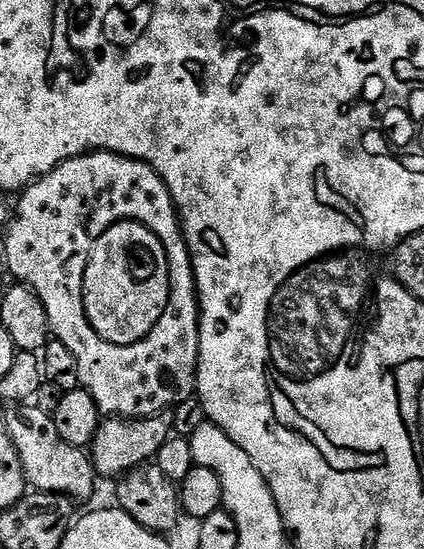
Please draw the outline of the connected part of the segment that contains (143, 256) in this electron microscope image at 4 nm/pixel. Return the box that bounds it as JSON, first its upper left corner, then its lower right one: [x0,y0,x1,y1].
[83,220,170,345]

